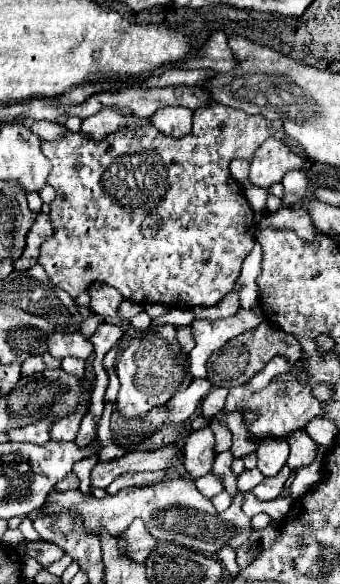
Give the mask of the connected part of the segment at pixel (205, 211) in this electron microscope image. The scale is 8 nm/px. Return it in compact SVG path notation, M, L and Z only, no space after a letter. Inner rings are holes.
M212 103L206 107L198 107L194 111L194 125L192 131L184 137L168 137L156 131L154 127L138 127L138 129L122 129L122 133L112 133L106 137L106 141L90 141L84 133L66 133L58 141L44 141L42 143L42 153L52 161L54 169L48 177L48 183L56 189L56 199L52 201L52 211L50 219L54 225L54 235L40 247L40 257L38 263L46 269L48 277L56 287L62 287L73 299L80 293L88 290L92 283L108 283L116 287L124 299L130 299L134 303L164 303L170 307L198 307L198 305L216 305L224 295L228 295L234 289L234 283L240 275L242 261L244 257L252 251L254 247L254 237L256 237L256 221L254 213L242 195L242 187L232 179L230 175L230 161L236 157L242 159L252 159L252 155L258 147L270 136L282 129L280 121L266 121L262 115L248 115L236 109L230 109L220 103Z

